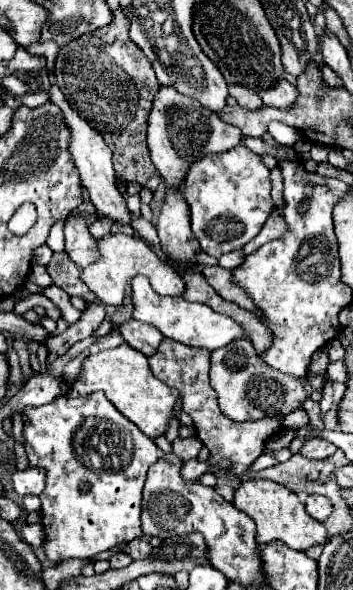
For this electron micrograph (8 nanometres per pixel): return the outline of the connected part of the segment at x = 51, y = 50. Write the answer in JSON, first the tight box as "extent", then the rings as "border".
{"extent":[28,41,60,73],"border":[[[44,41],[44,43],[34,43],[34,45],[28,45],[28,51],[32,55],[44,55],[48,59],[48,71],[52,73],[52,67],[54,67],[54,59],[60,51],[60,45],[54,45],[54,41]]]}

